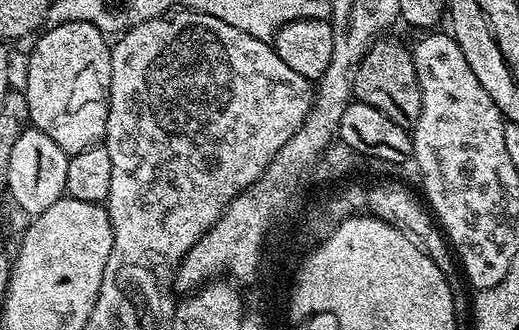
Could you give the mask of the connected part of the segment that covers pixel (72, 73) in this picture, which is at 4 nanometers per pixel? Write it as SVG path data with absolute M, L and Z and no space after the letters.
M68 25L65 31L52 27L49 39L40 39L32 56L28 59L28 76L24 79L22 90L28 102L28 123L41 131L58 145L64 154L71 157L88 147L95 147L105 138L104 130L108 124L108 78L112 53L105 32L95 25Z

